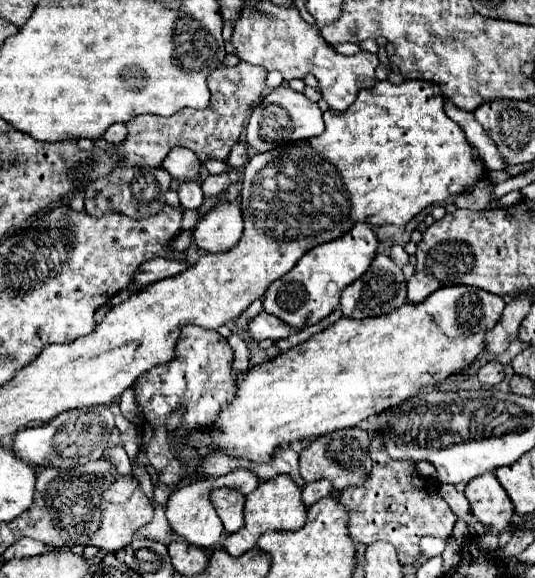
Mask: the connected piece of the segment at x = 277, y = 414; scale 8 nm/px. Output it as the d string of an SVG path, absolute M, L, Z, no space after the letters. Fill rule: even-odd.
M442 287L432 293L426 301L418 305L402 305L390 315L380 315L372 319L346 319L342 317L328 329L312 335L308 341L280 353L266 363L248 369L242 379L238 377L236 397L228 409L220 411L216 423L206 429L198 429L190 435L190 447L220 451L234 459L250 459L256 463L266 463L272 459L274 451L282 445L292 445L302 439L316 439L338 429L356 427L370 415L378 415L402 401L418 395L422 387L432 387L438 381L448 379L454 373L466 369L478 353L484 351L484 335L492 329L502 311L504 299L476 289L476 287Z

